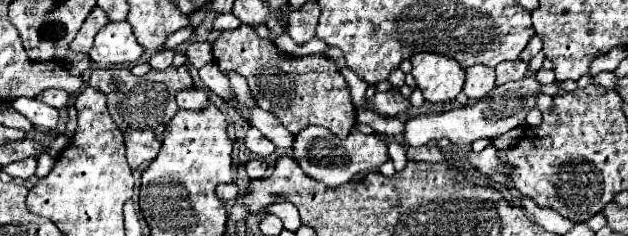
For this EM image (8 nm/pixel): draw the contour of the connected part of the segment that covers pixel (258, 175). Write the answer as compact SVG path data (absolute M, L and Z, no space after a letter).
M250 159L244 163L244 169L250 179L262 179L262 177L266 177L268 163L264 159Z

